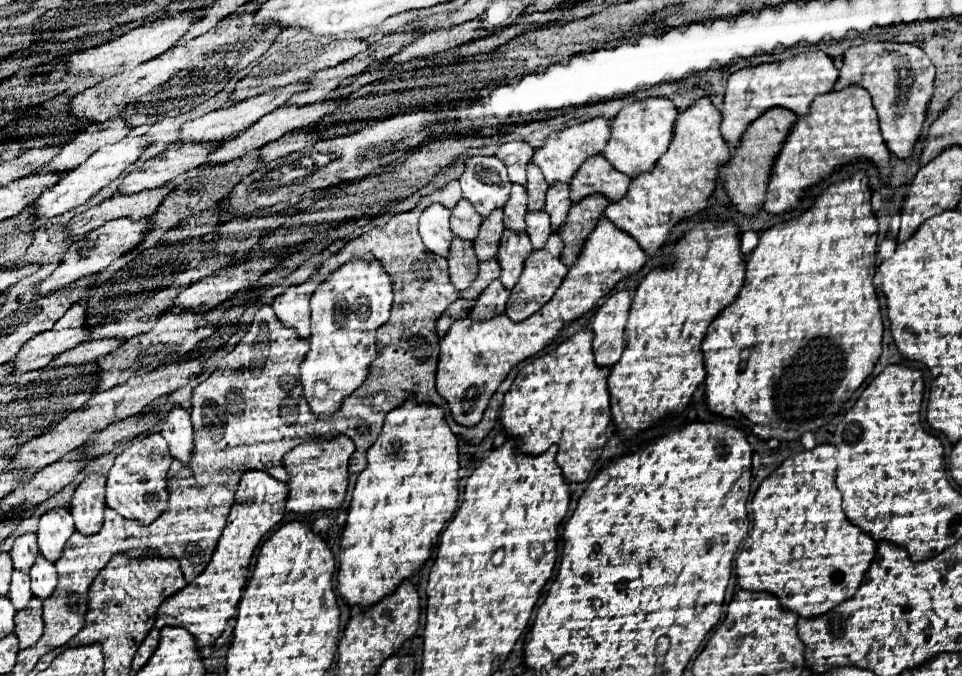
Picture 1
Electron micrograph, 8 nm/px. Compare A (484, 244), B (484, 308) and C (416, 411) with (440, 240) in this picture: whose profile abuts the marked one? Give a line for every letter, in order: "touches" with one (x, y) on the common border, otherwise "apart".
A: apart
B: apart
C: apart

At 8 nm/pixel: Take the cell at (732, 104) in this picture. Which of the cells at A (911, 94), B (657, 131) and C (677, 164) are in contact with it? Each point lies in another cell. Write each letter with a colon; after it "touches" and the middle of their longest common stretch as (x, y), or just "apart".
A: touches (836, 79)
B: apart
C: touches (720, 129)

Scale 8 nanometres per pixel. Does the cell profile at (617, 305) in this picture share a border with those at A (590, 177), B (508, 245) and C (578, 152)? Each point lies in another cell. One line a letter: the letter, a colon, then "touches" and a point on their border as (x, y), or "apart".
A: apart
B: apart
C: apart

